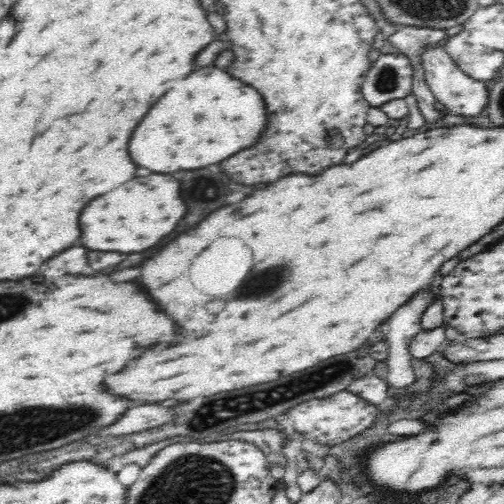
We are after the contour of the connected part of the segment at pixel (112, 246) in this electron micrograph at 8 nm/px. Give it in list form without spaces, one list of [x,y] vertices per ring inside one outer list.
[[[170,174],[140,176],[120,184],[90,204],[86,216],[82,216],[82,242],[100,252],[146,252],[172,236],[186,214],[188,206],[182,198],[182,182],[178,178]]]

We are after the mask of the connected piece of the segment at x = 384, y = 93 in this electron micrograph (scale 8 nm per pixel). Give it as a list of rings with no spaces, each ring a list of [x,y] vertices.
[[[403,53],[381,54],[368,69],[362,94],[371,107],[411,94],[413,65]]]

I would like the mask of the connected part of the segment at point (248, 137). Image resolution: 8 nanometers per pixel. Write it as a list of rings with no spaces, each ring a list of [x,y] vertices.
[[[202,68],[192,78],[178,78],[150,108],[130,140],[134,162],[154,172],[200,170],[258,144],[268,128],[268,108],[258,90],[220,68]]]

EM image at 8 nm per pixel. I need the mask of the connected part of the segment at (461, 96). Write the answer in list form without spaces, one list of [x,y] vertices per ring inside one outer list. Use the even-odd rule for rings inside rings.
[[[436,42],[422,44],[418,50],[418,60],[424,71],[427,85],[435,96],[437,102],[441,102],[451,113],[463,116],[478,114],[484,110],[487,104],[487,89],[484,83],[471,79],[464,74],[454,62],[450,53],[445,50],[445,45]]]

